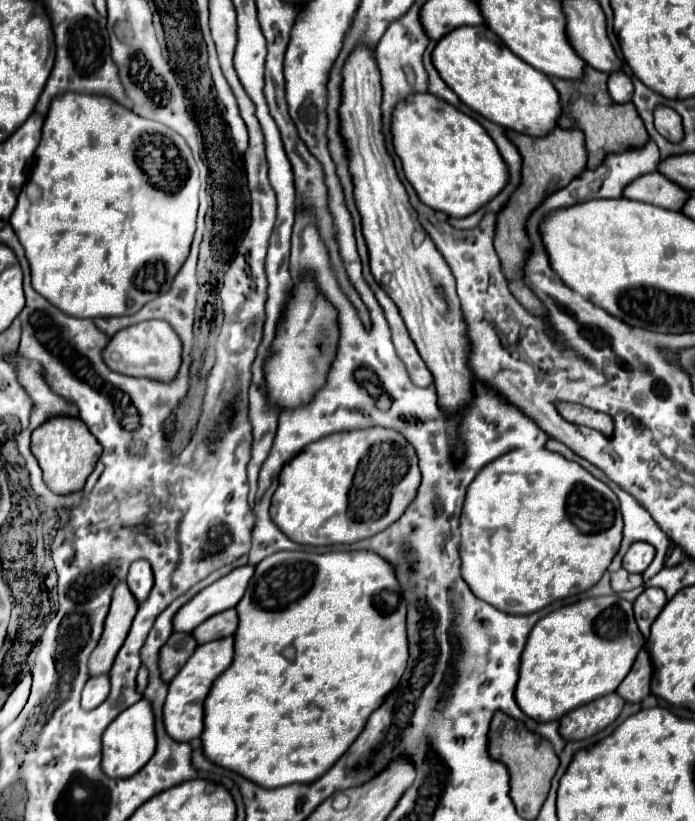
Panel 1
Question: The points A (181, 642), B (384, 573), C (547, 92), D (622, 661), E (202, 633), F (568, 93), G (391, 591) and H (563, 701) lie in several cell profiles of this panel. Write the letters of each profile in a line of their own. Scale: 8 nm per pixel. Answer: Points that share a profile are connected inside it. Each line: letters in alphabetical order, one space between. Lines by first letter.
A
B G
C
D H
E
F

